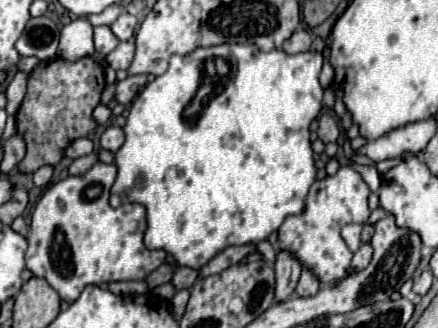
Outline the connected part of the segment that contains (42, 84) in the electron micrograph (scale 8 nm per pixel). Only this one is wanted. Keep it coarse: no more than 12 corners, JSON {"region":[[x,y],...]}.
{"region":[[94,57],[44,63],[16,131],[34,173],[96,129],[104,89]]}

